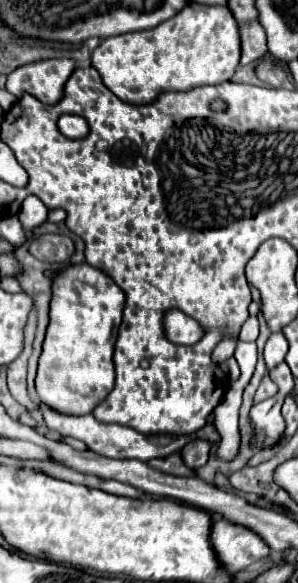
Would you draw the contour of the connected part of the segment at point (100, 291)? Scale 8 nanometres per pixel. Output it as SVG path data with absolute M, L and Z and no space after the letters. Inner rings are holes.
M88 263L66 265L58 271L48 269L46 277L52 277L52 299L50 299L50 323L46 329L46 339L42 345L42 353L38 359L38 375L36 375L36 395L40 403L48 405L54 411L64 415L88 415L94 411L98 403L102 403L108 393L114 389L114 343L116 343L116 327L122 319L124 293L108 277L104 271L90 267Z

